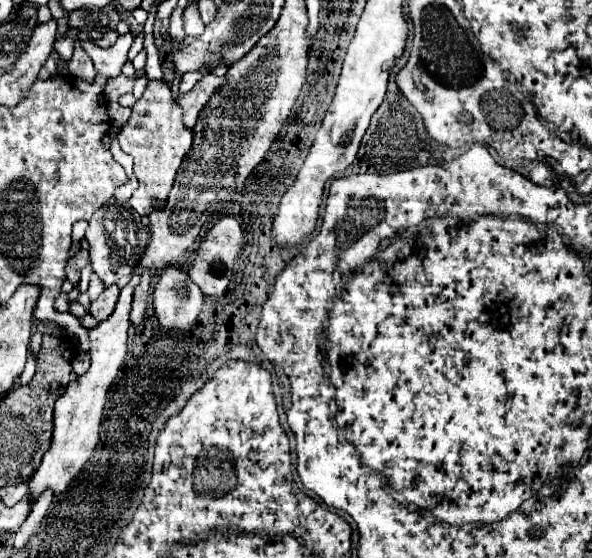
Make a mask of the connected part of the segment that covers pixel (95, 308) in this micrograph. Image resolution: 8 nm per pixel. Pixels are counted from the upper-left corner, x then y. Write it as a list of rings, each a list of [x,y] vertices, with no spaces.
[[[116,284],[108,286],[108,288],[100,294],[100,298],[90,304],[90,314],[92,314],[96,320],[100,320],[100,322],[106,320],[106,318],[114,312],[116,302],[118,302],[118,296],[120,296],[120,288],[118,288]]]

